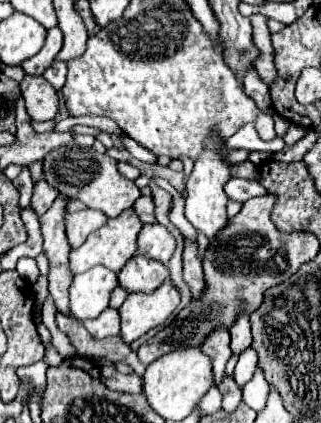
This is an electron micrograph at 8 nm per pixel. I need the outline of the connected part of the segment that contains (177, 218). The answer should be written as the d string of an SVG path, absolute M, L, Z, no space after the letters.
M155 178L155 182L158 186L168 191L174 201L173 208L169 214L170 221L180 230L180 232L189 240L197 241L197 231L193 225L186 219L184 215L184 198L181 193L173 186L171 186L166 180L162 178Z

